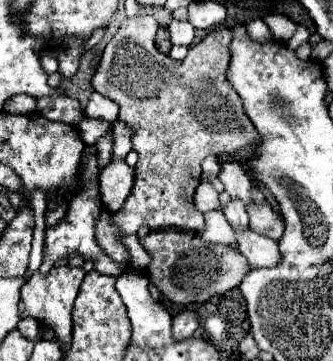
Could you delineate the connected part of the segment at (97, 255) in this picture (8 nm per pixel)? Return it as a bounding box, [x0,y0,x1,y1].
[40,154,124,276]

